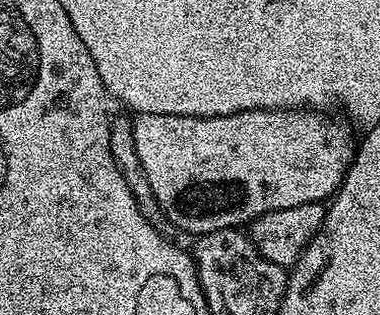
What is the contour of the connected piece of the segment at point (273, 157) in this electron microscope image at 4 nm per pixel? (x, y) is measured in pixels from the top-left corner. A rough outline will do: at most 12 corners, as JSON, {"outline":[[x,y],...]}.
{"outline":[[314,108],[140,114],[175,231],[338,193],[355,131]]}

